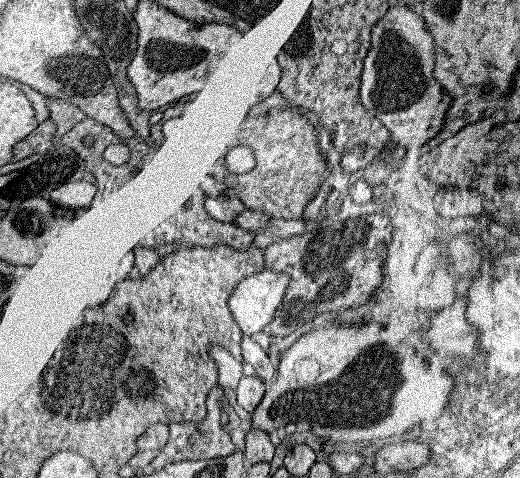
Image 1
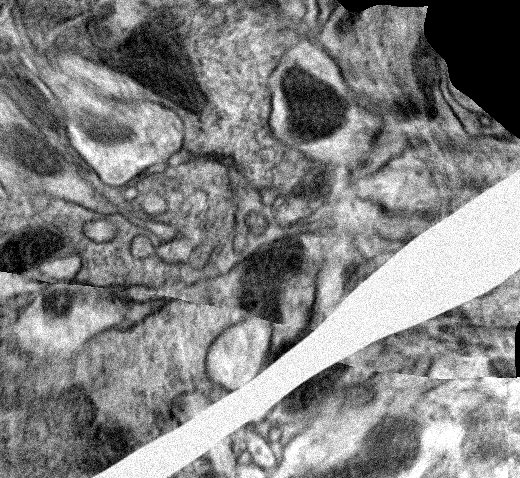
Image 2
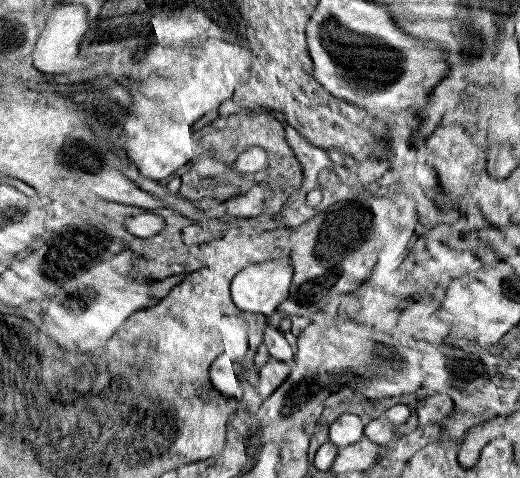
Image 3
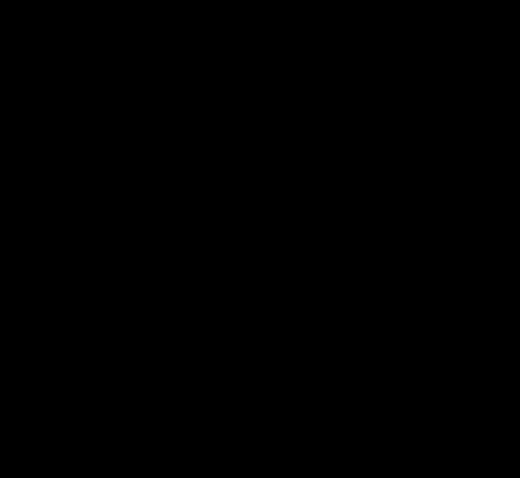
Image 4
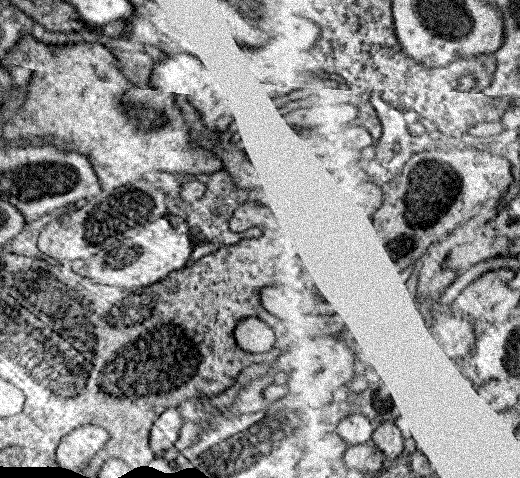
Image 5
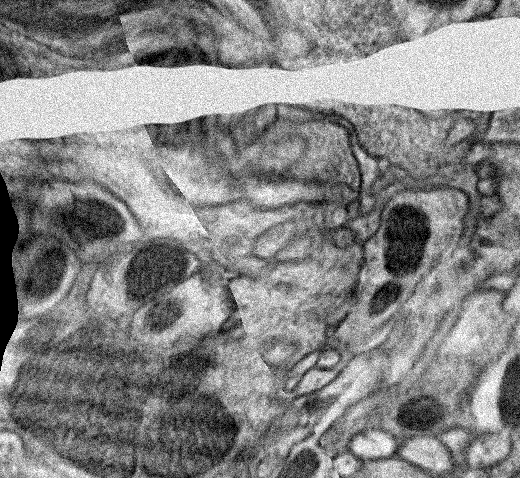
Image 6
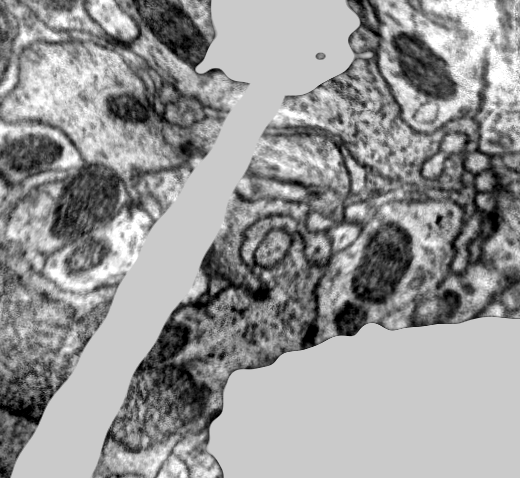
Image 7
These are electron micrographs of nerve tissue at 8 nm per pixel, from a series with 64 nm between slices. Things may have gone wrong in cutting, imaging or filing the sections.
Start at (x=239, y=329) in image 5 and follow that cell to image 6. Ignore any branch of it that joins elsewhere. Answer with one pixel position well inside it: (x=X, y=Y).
(x=279, y=353)

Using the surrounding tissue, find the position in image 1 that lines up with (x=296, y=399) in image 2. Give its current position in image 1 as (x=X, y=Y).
(x=294, y=316)

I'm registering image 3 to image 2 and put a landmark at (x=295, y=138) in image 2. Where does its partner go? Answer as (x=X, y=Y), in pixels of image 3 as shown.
(x=347, y=96)

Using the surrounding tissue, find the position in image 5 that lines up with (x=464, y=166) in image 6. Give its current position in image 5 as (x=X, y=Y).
(x=507, y=129)

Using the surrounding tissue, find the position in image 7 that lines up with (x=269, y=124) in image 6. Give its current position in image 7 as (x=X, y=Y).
(x=198, y=119)

